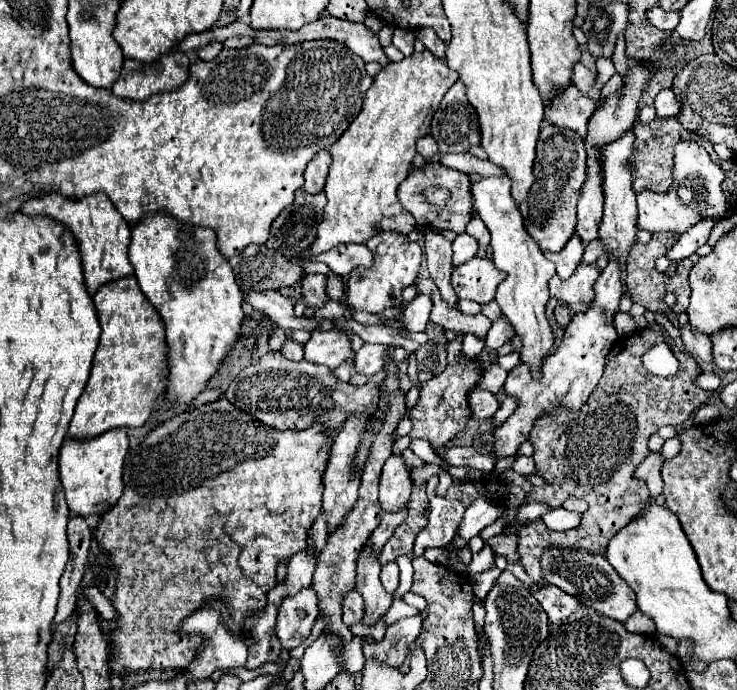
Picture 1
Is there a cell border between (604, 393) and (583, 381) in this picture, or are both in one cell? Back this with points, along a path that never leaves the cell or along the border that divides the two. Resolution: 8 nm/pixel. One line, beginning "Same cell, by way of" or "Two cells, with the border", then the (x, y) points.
Two cells, with the border (557, 411), (564, 408), (571, 412), (578, 412), (586, 404), (590, 393), (594, 391), (602, 378), (605, 360), (607, 360), (610, 351)

